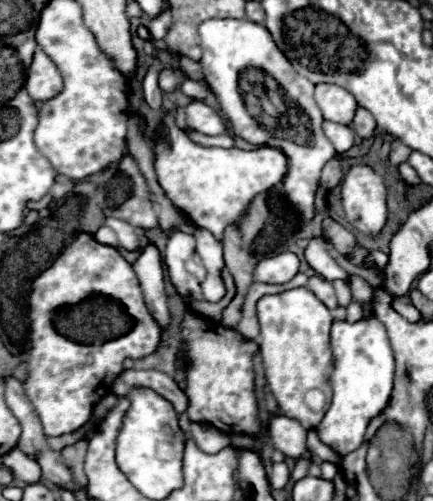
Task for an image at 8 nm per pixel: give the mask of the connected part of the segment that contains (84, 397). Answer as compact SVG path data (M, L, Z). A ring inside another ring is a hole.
M90 233L76 235L76 239L60 253L60 257L32 283L32 293L28 295L26 301L28 301L28 319L30 319L32 357L30 357L28 377L24 381L24 391L42 421L44 435L48 437L74 433L84 423L88 423L92 415L92 407L100 401L102 393L108 393L108 385L112 385L112 381L122 373L122 361L126 357L140 359L152 355L162 339L162 327L146 309L140 283L136 273L132 271L132 265L118 253L118 249L98 243ZM88 291L108 291L108 295L116 295L116 299L124 299L124 303L128 303L128 309L124 303L110 299L106 295L92 295L76 303L76 299L80 299L80 295L88 295ZM128 311L132 311L132 315L140 319L140 327L136 327L136 331L132 331L136 321Z

